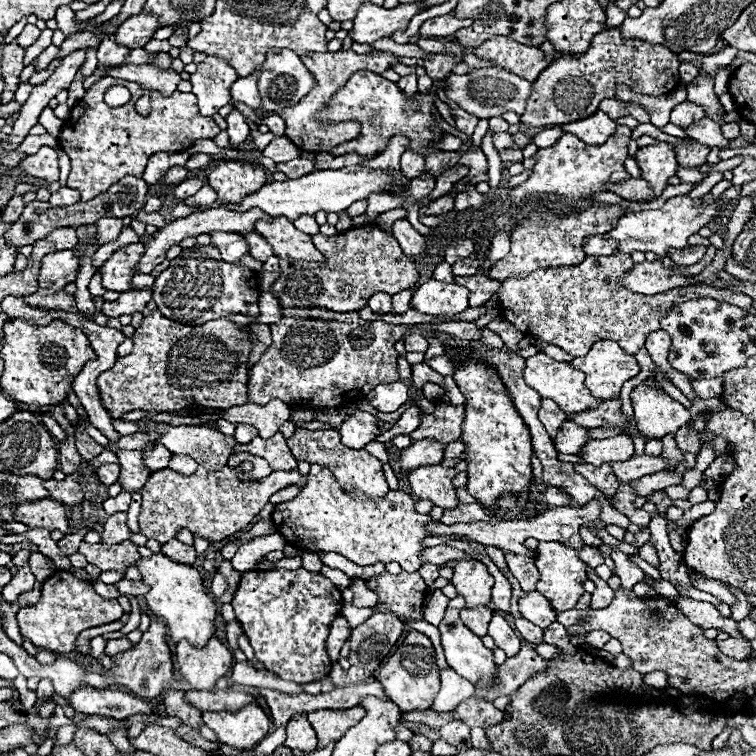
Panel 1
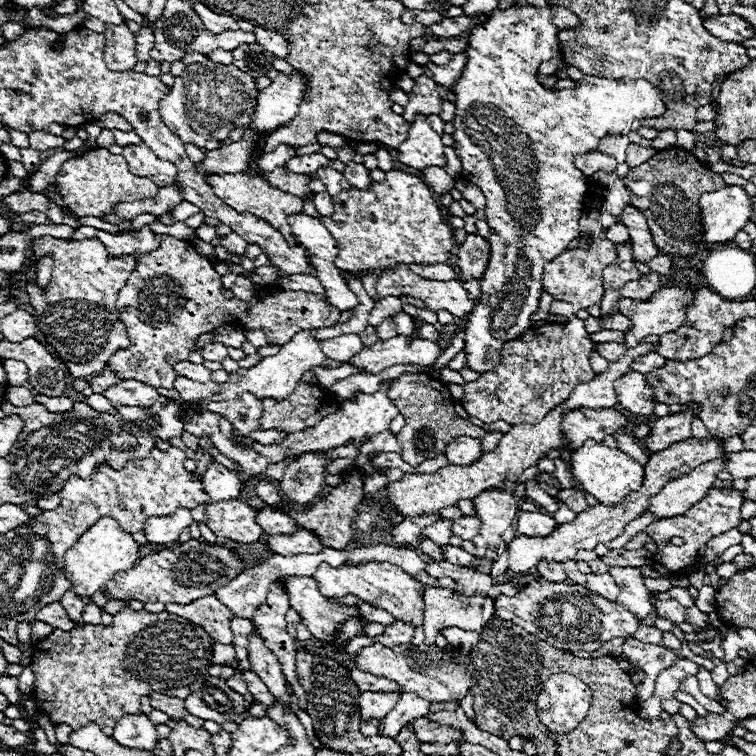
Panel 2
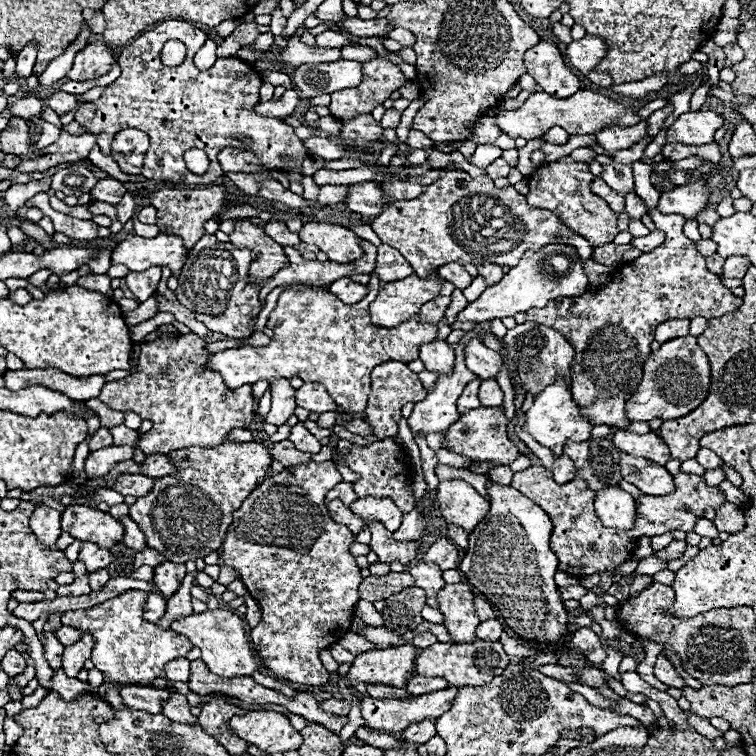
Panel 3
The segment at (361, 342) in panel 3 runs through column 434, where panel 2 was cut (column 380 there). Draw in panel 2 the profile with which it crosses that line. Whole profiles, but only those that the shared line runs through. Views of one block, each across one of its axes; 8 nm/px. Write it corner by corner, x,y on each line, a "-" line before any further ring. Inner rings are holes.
386,318
386,320
376,328
376,332
378,332
380,340
388,340
388,338
396,336
396,324
394,324
394,320
392,320
392,318

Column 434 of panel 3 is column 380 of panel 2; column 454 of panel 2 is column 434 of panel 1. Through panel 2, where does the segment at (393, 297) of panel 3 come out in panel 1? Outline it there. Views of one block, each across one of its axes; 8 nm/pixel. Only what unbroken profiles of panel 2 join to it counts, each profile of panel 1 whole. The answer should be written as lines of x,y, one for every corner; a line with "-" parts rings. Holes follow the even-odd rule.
428,280
412,296
412,308
428,316
460,314
468,308
468,288

